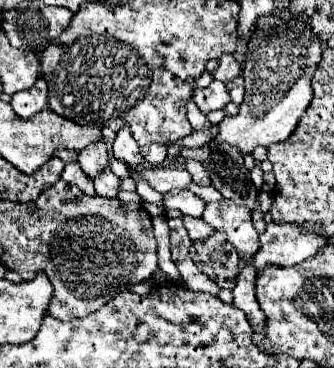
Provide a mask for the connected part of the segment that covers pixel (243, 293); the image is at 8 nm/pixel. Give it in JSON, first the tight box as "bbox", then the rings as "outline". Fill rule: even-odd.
{"bbox":[232,263,264,347],"outline":[[[246,263],[236,279],[236,287],[232,291],[234,295],[234,307],[242,309],[252,325],[254,331],[254,343],[260,347],[264,339],[264,311],[260,311],[260,305],[256,303],[254,295],[254,285],[256,285],[256,273],[252,263]]]}

